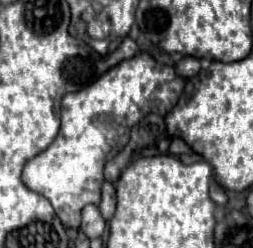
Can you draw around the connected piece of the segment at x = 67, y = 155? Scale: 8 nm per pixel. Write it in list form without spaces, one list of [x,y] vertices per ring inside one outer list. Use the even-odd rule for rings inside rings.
[[[141,53],[121,61],[87,89],[67,93],[61,101],[61,131],[45,151],[27,161],[23,183],[51,201],[65,227],[77,229],[81,225],[83,207],[101,203],[103,167],[109,153],[121,149],[117,141],[125,145],[127,129],[145,115],[167,115],[177,105],[183,87],[185,81],[173,67],[159,63],[149,53]]]

